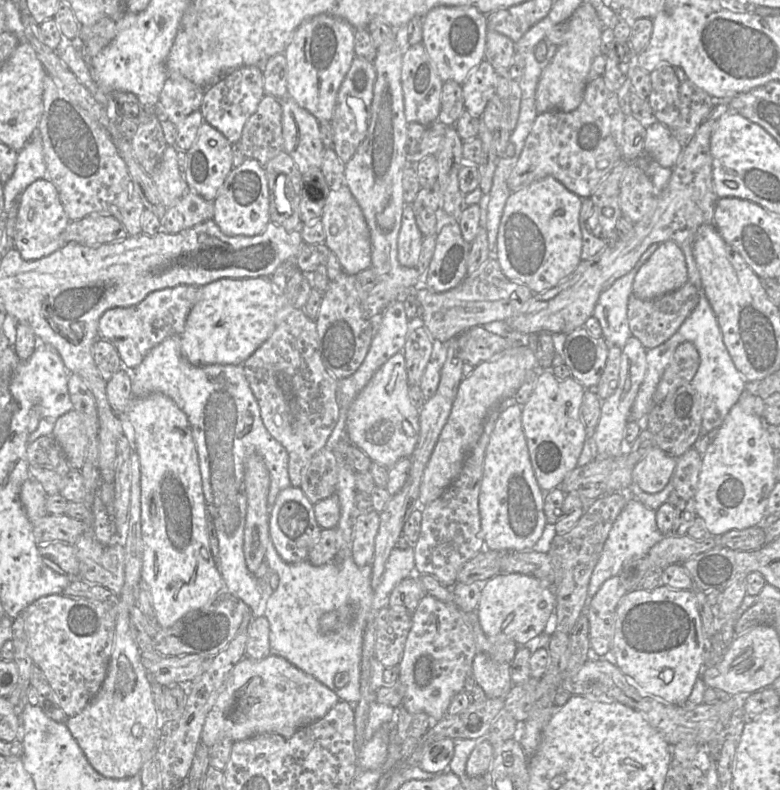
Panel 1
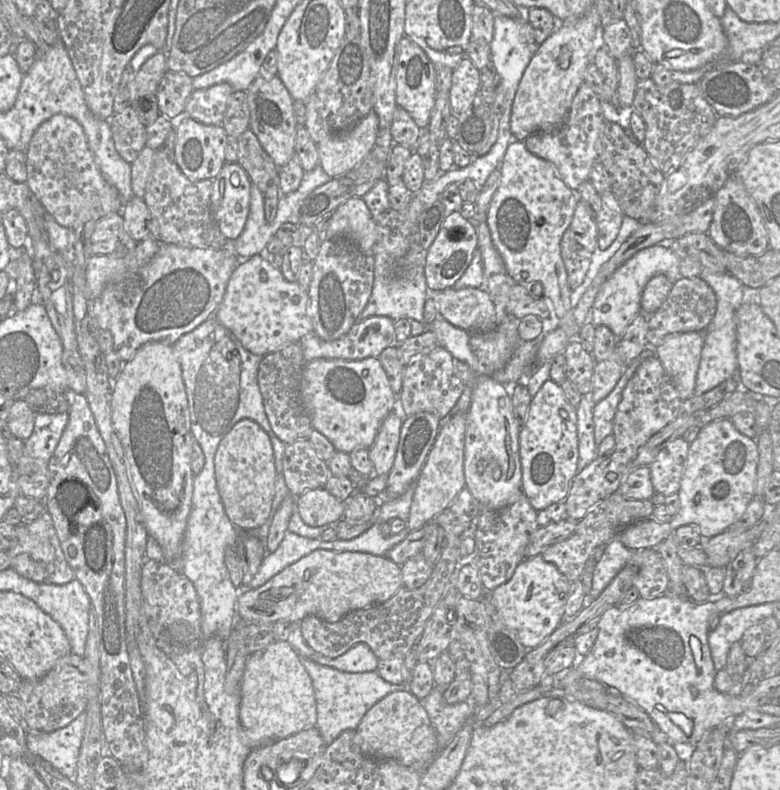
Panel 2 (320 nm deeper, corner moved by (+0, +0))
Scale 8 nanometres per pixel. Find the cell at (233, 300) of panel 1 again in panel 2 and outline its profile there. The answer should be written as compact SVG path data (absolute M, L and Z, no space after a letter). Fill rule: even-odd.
M254 255L251 258L237 257L237 265L228 281L223 300L213 316L234 334L246 350L255 355L265 356L292 343L300 342L302 337L313 333L308 305L308 290L304 290L298 282L288 282L280 268L273 266L260 255ZM261 271L266 272L266 280L261 278Z

